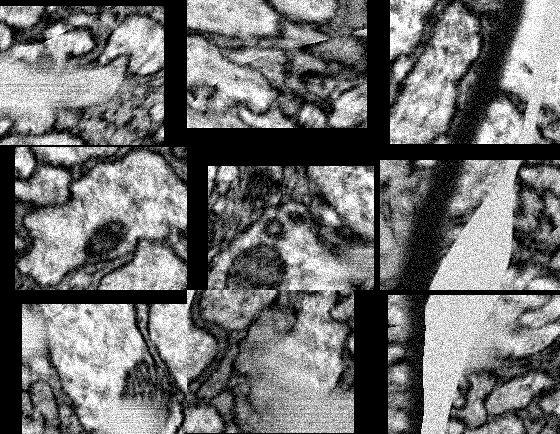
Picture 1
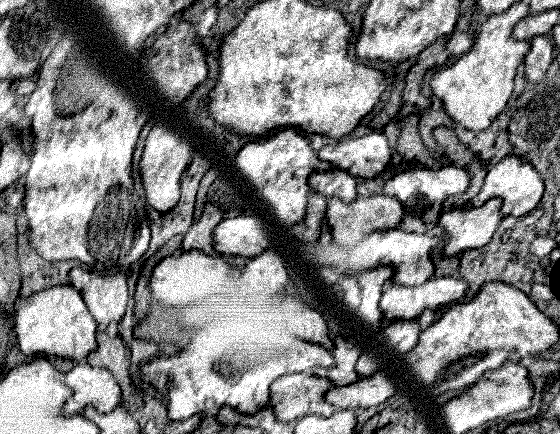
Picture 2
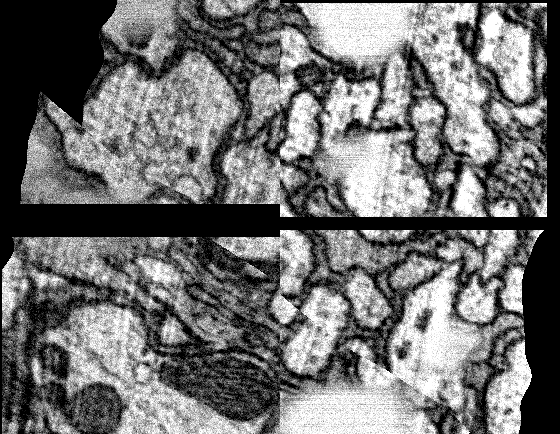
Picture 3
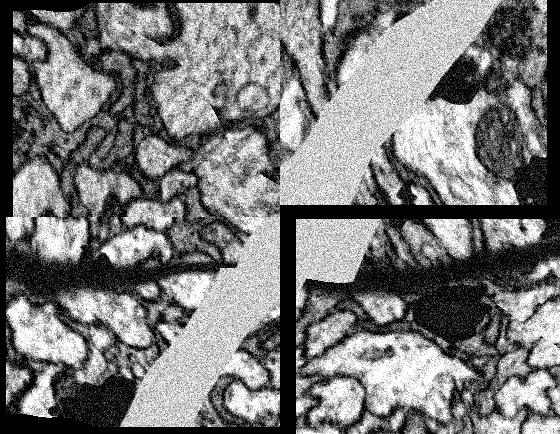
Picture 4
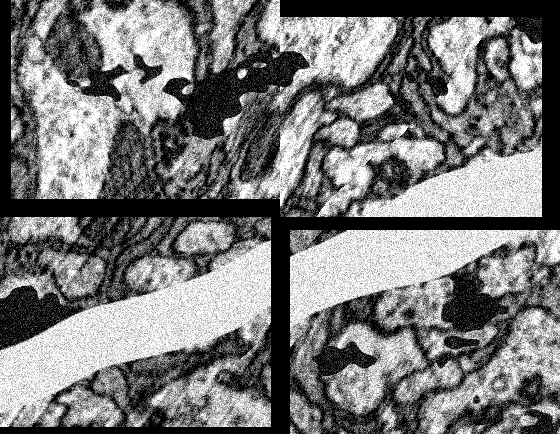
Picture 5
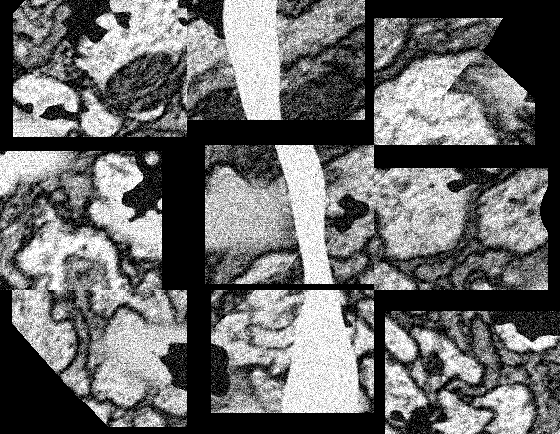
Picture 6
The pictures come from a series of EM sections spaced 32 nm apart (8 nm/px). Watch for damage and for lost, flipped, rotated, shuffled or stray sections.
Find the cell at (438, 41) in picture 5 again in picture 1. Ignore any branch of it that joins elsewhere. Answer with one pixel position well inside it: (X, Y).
(305, 366)

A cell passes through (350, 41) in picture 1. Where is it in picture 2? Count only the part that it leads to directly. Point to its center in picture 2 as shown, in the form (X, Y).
(160, 323)

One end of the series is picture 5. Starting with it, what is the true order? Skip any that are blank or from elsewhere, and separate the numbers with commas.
5, 3, 4, 2, 6, 1

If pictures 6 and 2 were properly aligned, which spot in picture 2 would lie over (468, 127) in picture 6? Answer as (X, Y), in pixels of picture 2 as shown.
(301, 22)

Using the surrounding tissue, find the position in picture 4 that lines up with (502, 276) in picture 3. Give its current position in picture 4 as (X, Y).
(304, 423)

